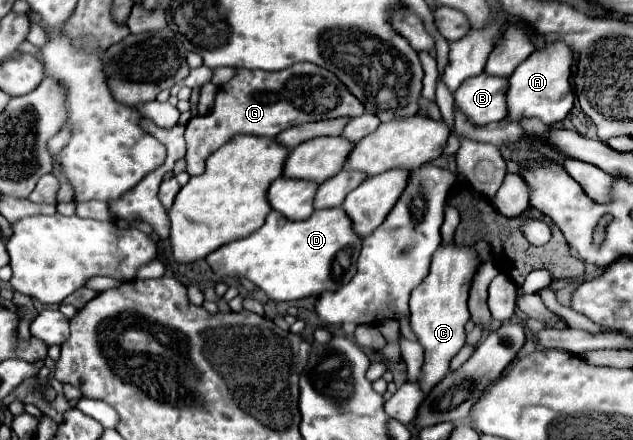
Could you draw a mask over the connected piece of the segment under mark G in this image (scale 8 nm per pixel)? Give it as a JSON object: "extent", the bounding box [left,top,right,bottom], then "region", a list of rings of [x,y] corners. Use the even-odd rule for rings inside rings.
{"extent":[185,62,365,176],"region":[[[299,62],[279,72],[265,70],[237,70],[237,74],[219,88],[215,108],[207,116],[191,118],[185,130],[187,154],[185,172],[189,176],[205,172],[205,160],[219,150],[227,140],[237,134],[253,134],[253,136],[277,136],[285,128],[331,120],[339,116],[361,116],[365,106],[347,90],[347,86],[329,70],[311,64]]]}

